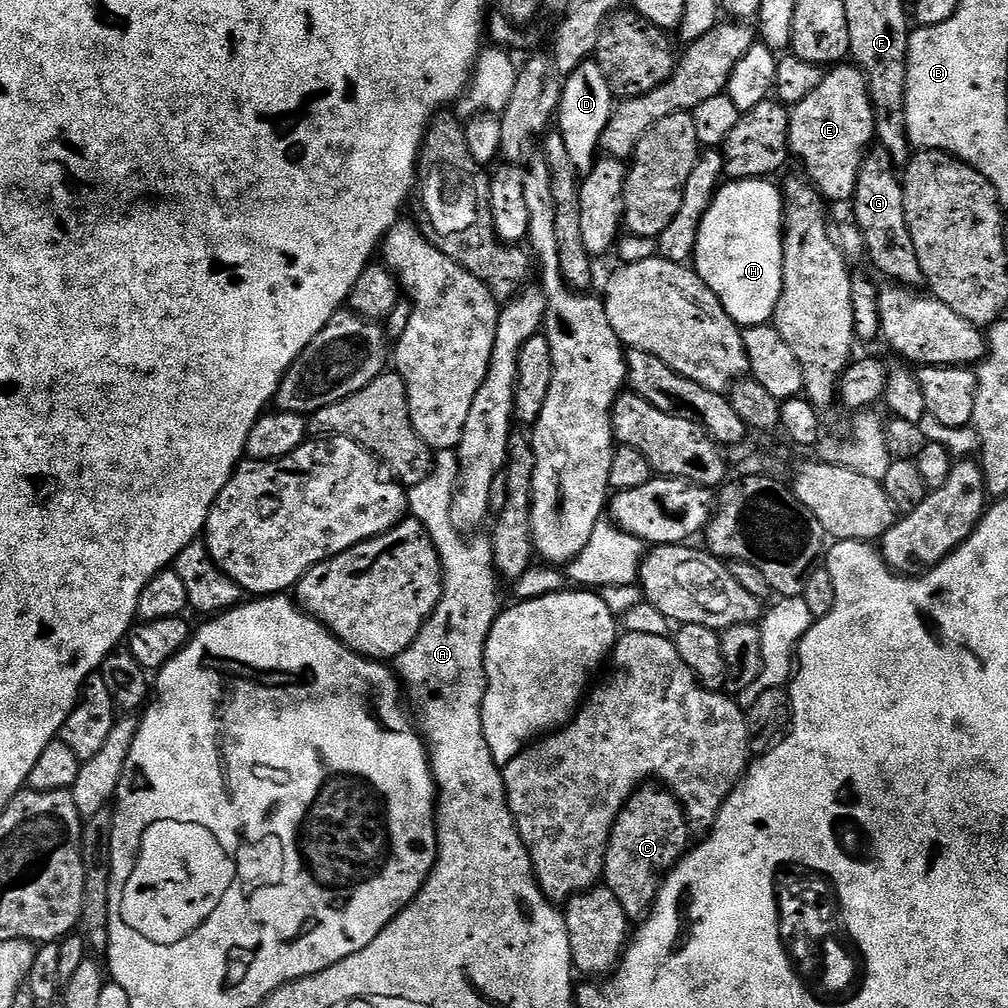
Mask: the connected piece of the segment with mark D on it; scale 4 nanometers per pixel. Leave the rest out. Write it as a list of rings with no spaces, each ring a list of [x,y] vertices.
[[[594,58],[583,60],[563,81],[560,89],[558,131],[562,134],[562,142],[566,142],[566,151],[570,154],[577,173],[587,174],[592,171],[600,152],[602,130],[606,130],[606,122],[610,122],[613,107],[612,87],[606,74],[602,74],[602,66],[598,66]]]

